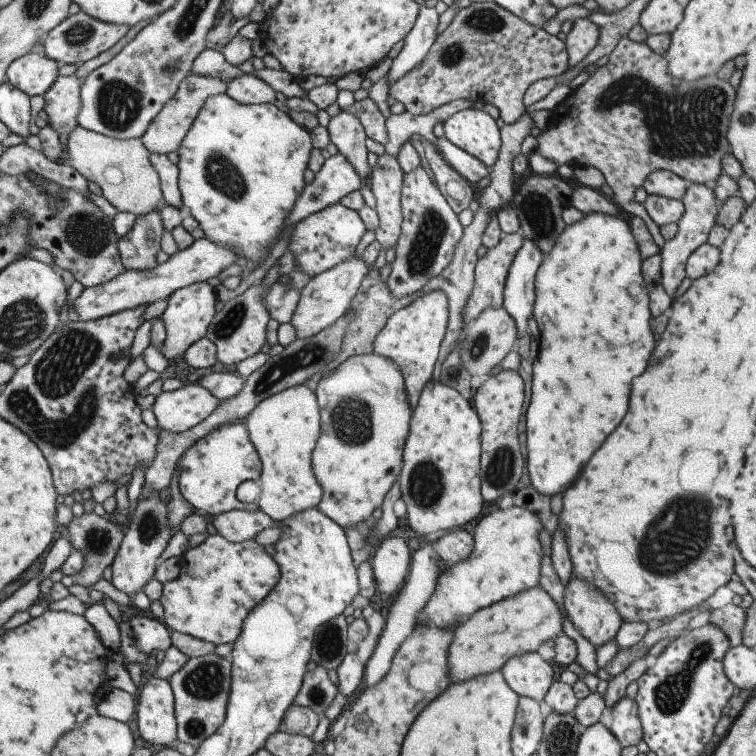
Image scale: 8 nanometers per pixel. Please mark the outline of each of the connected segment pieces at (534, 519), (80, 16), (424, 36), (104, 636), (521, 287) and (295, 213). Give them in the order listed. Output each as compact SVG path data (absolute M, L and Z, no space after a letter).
M513 505L510 508L494 510L487 516L482 516L475 528L475 549L466 561L451 565L450 570L444 570L446 574L440 576L436 592L430 596L426 608L418 614L418 622L434 624L434 626L450 626L452 622L458 622L464 616L470 616L480 609L486 608L495 602L514 596L529 588L539 586L540 560L542 560L542 544L540 532L543 524L537 512Z
M80 11L75 15L70 15L58 24L56 28L48 32L42 40L43 51L48 58L56 62L65 62L66 64L79 66L120 42L128 31L129 27L126 25L102 22Z
M420 7L414 26L404 39L403 48L392 61L390 70L387 72L390 79L389 86L410 69L417 67L428 54L436 40L436 28L440 22L438 18L439 14L434 7Z
M90 604L83 615L96 630L102 644L107 649L117 652L121 643L119 626L107 608L100 604Z
M525 238L507 272L502 307L515 320L520 336L526 334L528 320L533 316L532 309L535 301L533 280L543 255L533 240Z
M338 153L326 159L314 180L305 184L303 191L297 196L291 213L285 218L284 228L304 220L328 205L338 203L346 194L361 187L361 178L347 158Z

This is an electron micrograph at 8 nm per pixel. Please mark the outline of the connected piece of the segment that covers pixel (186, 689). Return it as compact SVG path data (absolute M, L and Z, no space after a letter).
M215 652L199 657L190 657L188 662L172 673L167 680L173 690L177 739L199 747L222 726L227 715L231 691L232 663Z

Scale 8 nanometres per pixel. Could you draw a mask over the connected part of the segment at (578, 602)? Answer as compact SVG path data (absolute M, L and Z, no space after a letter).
M574 575L567 580L564 587L564 606L569 620L580 626L580 633L589 640L595 648L599 648L608 640L612 640L623 620L614 606L614 603L593 584L585 583L584 579Z

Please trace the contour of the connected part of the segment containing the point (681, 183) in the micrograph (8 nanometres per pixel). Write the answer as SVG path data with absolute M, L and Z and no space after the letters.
M669 170L652 171L644 181L643 189L648 195L665 196L683 200L690 182Z

